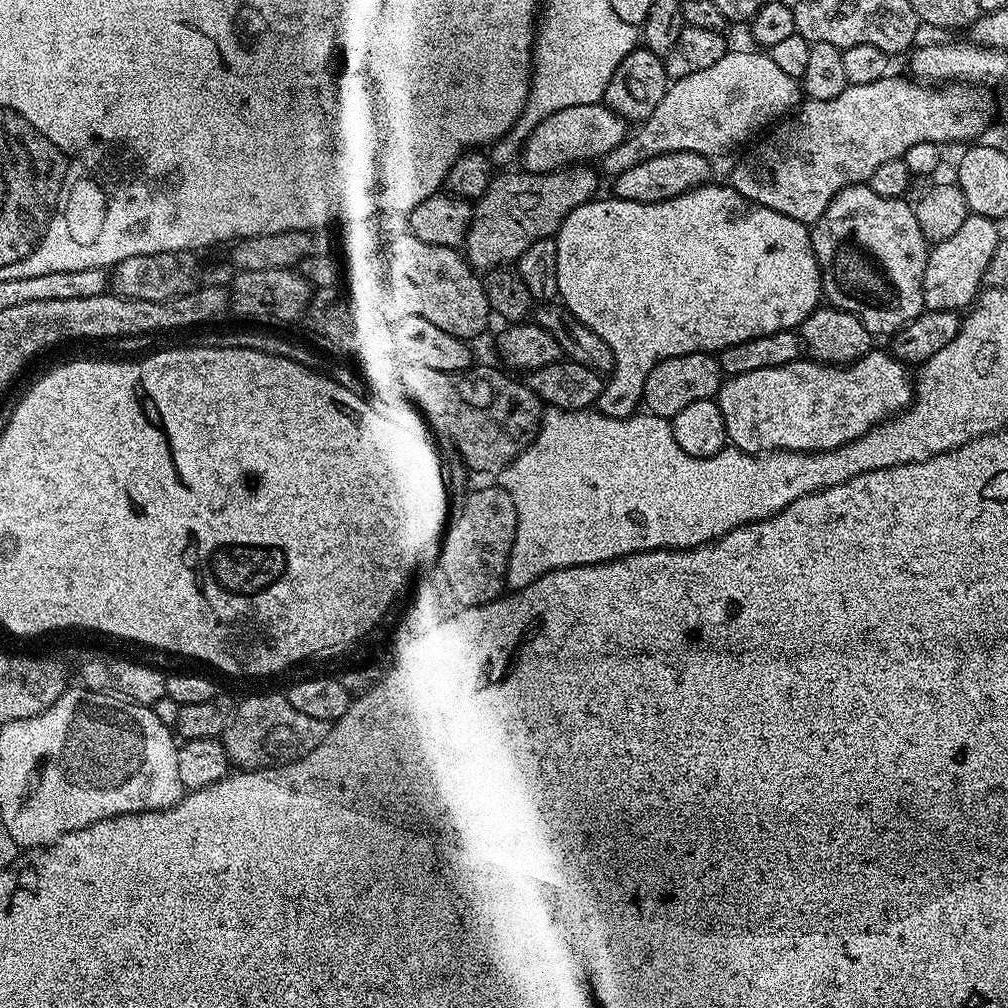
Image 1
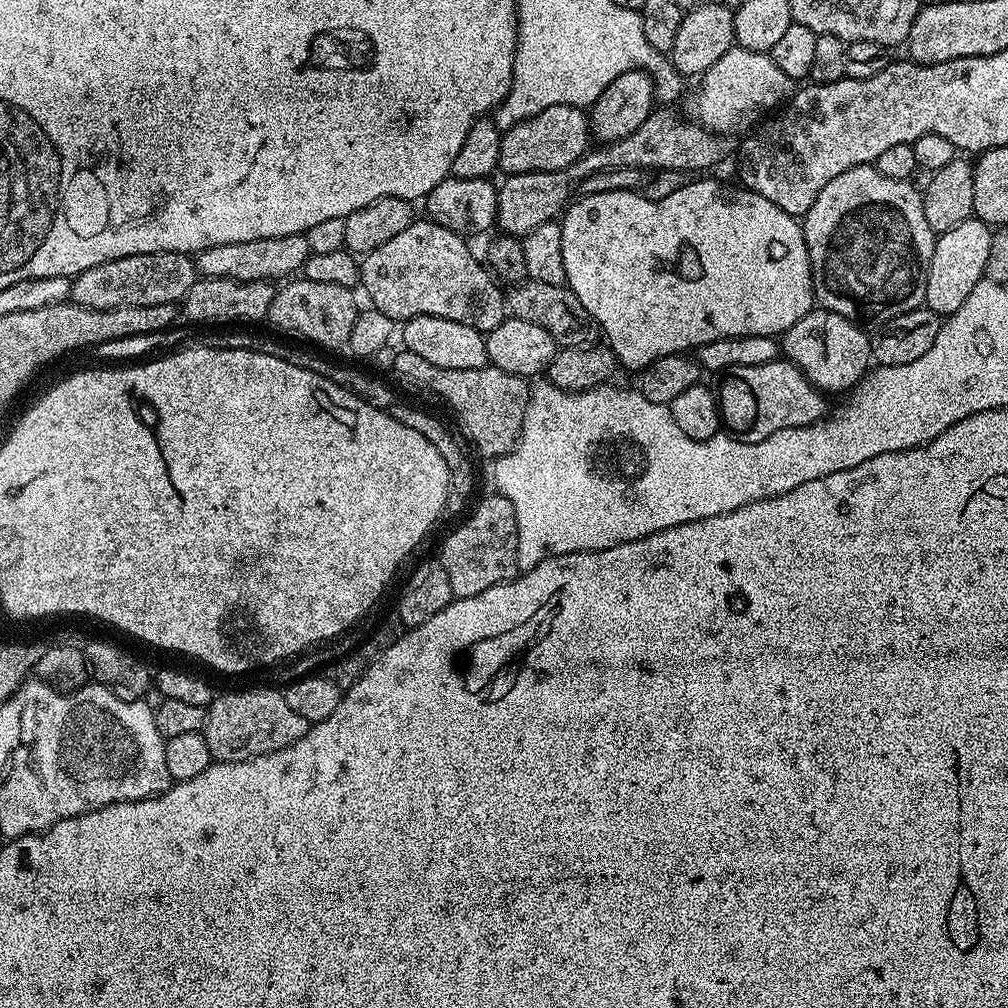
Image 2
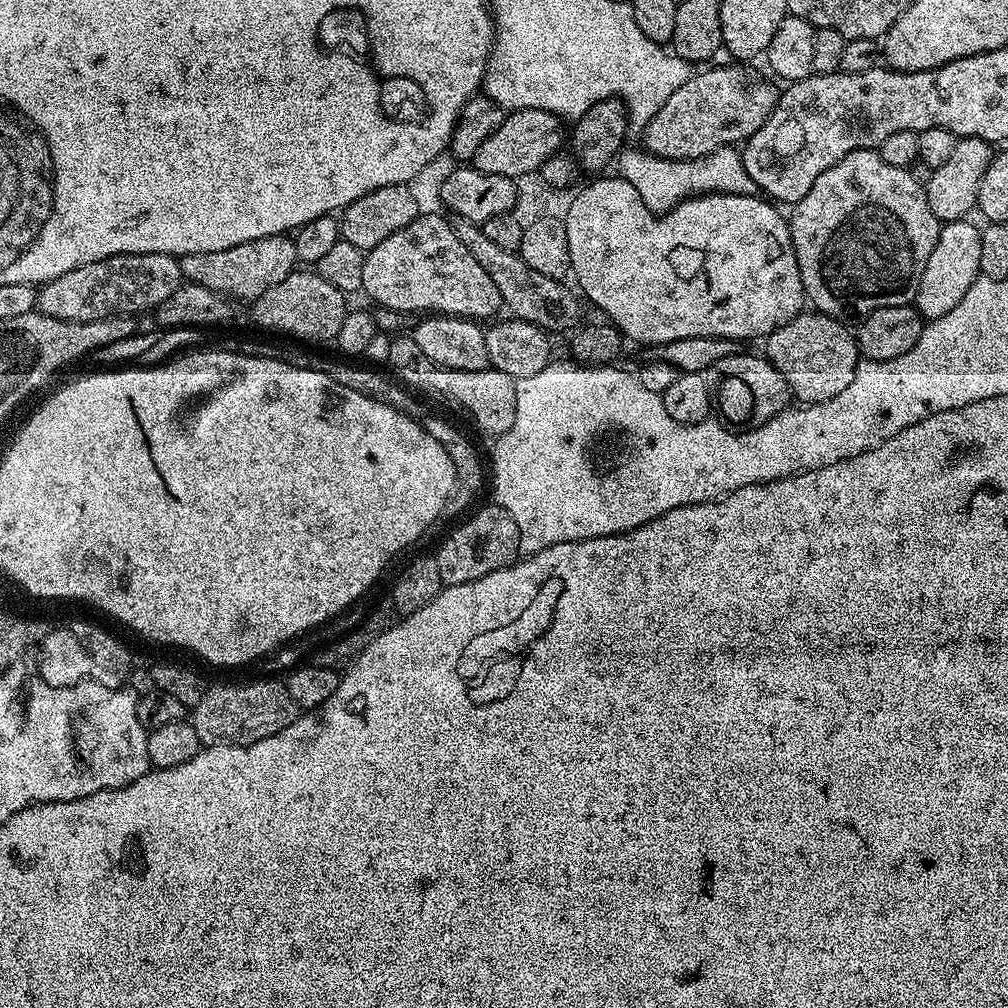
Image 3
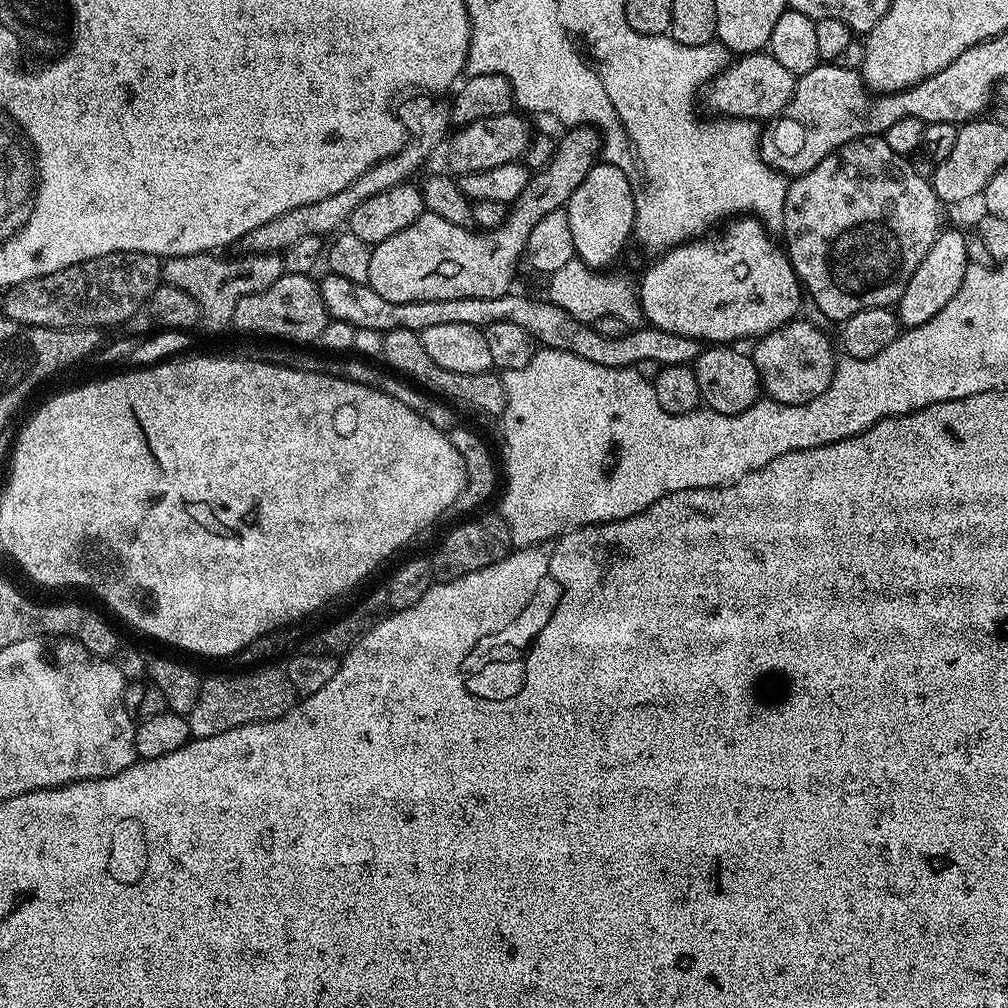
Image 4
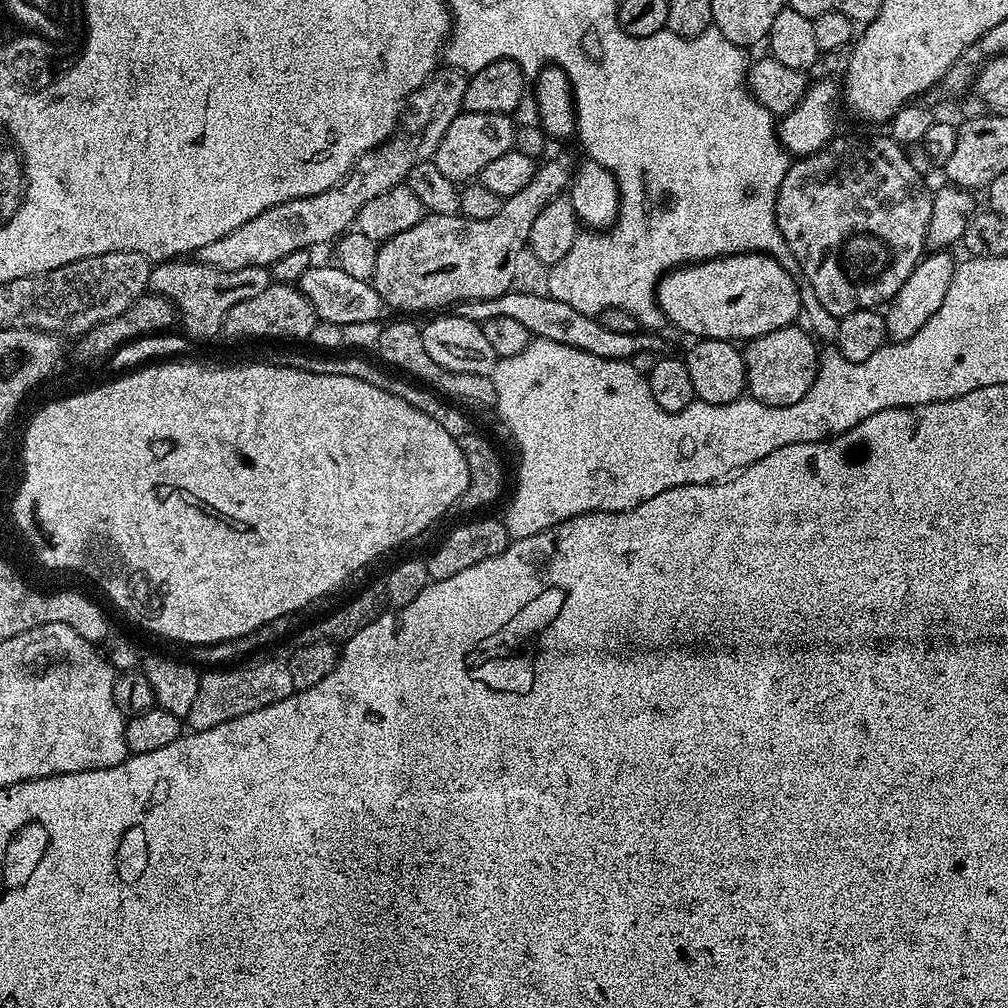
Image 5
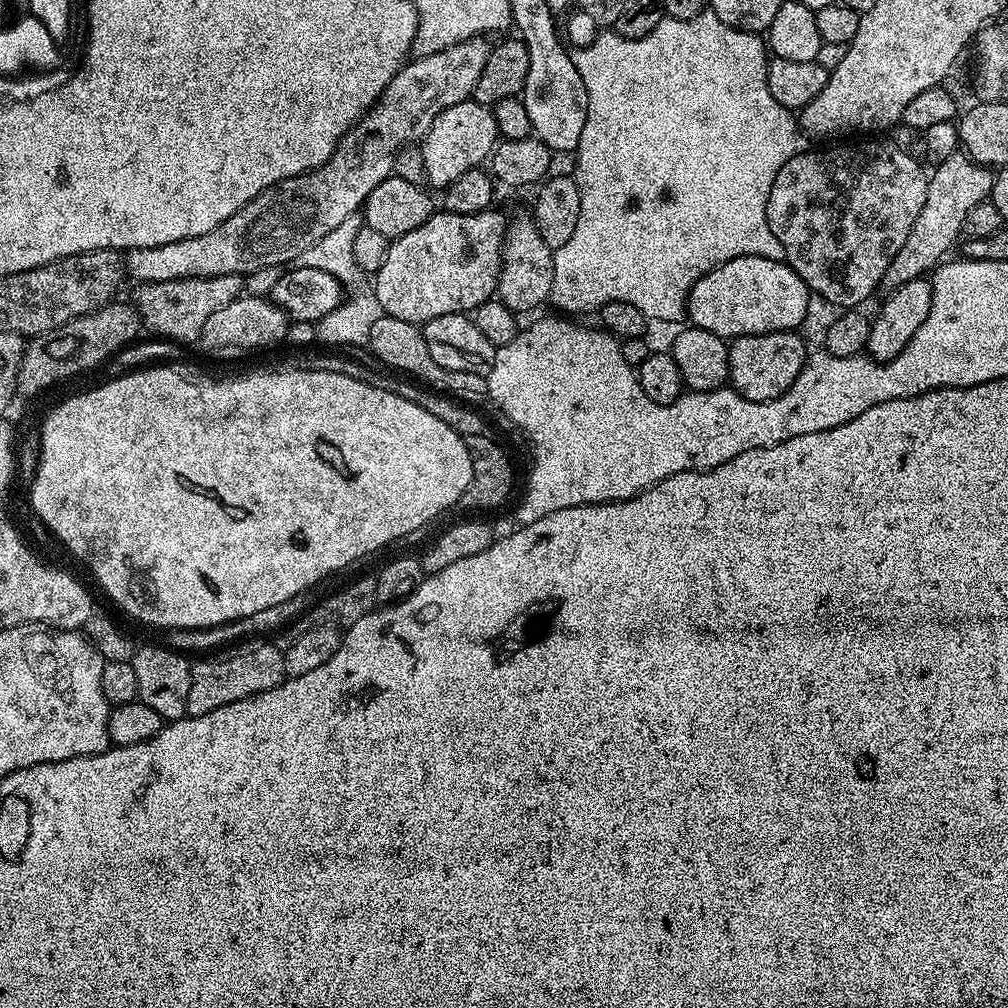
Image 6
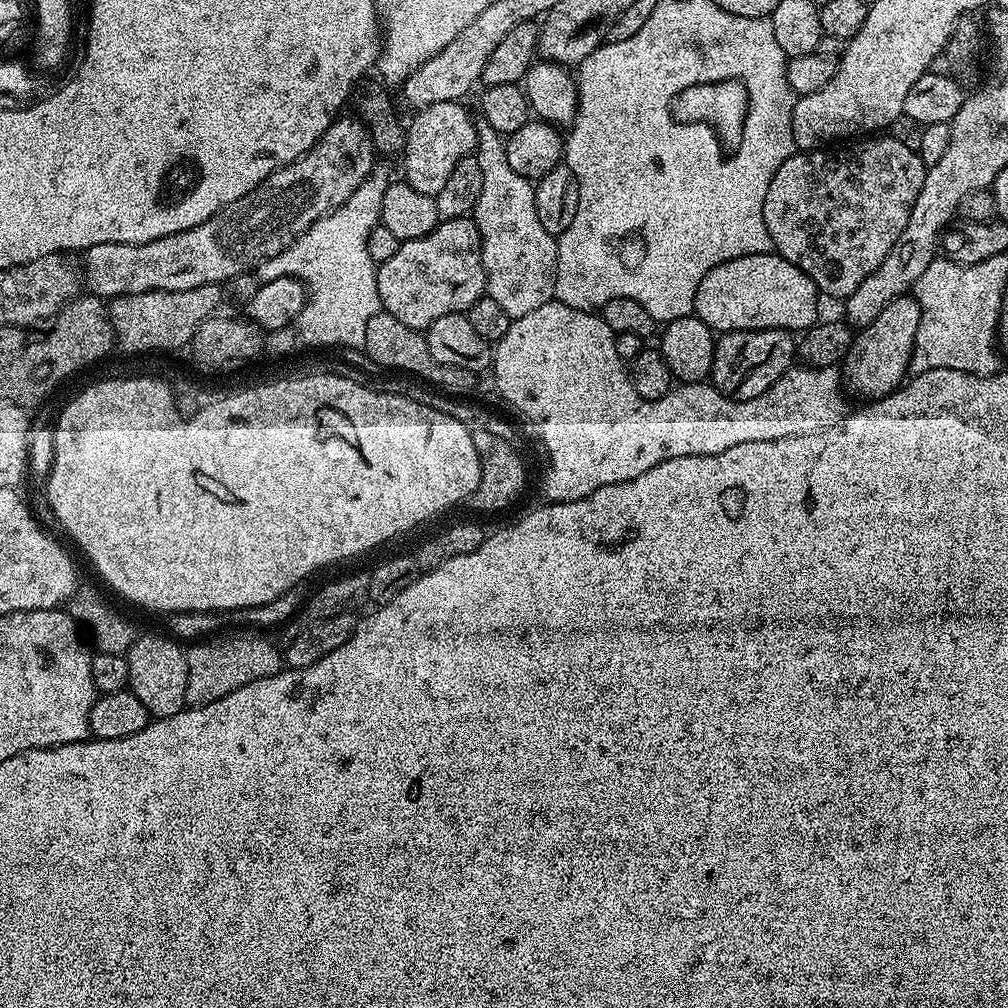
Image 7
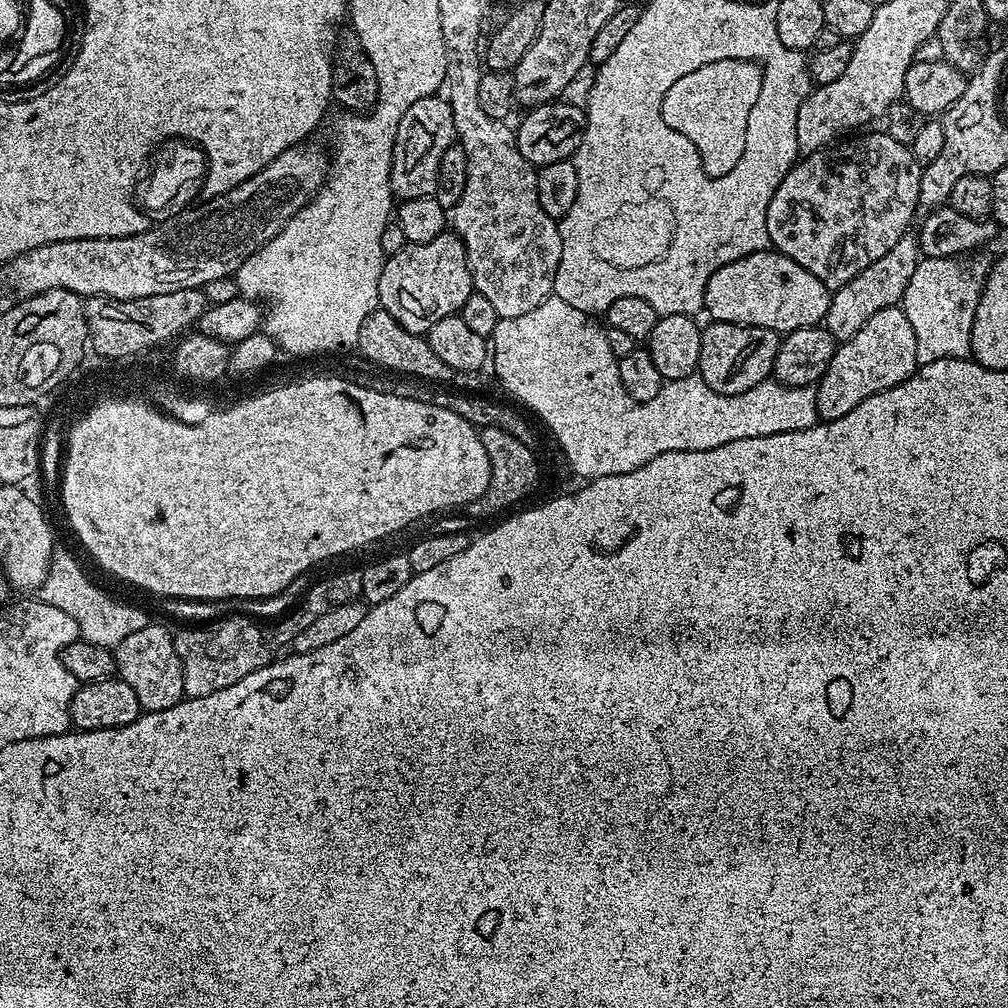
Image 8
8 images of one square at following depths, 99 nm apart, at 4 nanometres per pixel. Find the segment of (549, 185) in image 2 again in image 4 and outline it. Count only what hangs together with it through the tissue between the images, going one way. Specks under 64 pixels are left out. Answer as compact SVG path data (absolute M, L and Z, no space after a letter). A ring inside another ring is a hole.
M767 51L744 54L737 62L729 63L723 72L712 77L707 85L708 104L721 117L737 120L771 121L783 112L784 107L792 100L796 89L797 77L785 70Z

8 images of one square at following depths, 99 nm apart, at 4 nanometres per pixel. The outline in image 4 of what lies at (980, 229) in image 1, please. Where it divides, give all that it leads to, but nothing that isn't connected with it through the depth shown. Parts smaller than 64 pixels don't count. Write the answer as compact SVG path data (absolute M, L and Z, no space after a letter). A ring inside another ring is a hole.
M942 230L938 238L934 238L934 246L926 250L926 258L918 262L918 270L914 270L914 278L906 282L906 290L898 305L898 315L905 329L922 326L922 322L930 322L954 294L958 294L958 286L962 286L962 278L966 278L969 266L968 236L960 232Z

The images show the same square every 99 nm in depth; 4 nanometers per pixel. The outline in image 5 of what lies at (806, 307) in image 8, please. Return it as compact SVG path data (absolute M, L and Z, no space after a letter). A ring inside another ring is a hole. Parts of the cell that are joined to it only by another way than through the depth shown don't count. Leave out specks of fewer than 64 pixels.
M740 252L737 256L720 256L716 260L701 260L699 264L673 268L660 277L660 283L656 285L656 301L669 325L689 332L692 338L747 342L797 323L800 292L792 280L795 280L793 273L787 272L773 256L763 252Z

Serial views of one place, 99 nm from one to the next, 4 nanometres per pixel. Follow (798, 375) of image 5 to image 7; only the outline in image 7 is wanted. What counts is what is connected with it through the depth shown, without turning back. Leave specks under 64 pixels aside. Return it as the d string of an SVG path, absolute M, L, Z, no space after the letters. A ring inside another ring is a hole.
M783 328L723 333L716 342L710 383L732 400L758 398L758 394L766 394L766 390L770 390L770 386L774 386L774 382L793 367L797 352L798 344L793 333Z

